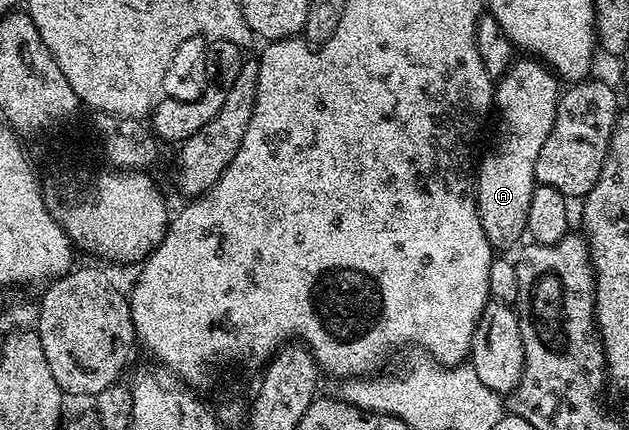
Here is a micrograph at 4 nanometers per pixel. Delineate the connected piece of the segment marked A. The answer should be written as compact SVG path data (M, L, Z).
M535 58L520 59L513 63L505 76L499 77L495 85L494 108L498 116L500 112L501 118L504 119L505 132L501 134L500 141L493 146L492 153L484 161L483 159L479 161L478 171L474 176L476 205L482 218L482 230L486 230L486 238L496 250L508 248L511 244L519 245L520 235L523 237L527 233L530 198L538 186L534 162L538 162L538 150L542 148L542 142L546 140L552 129L556 117L556 102L560 99L562 91L561 81L547 64Z

